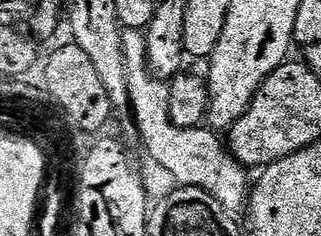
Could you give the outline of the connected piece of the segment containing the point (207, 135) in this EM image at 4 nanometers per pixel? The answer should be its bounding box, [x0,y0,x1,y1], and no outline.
[122,30,251,215]

